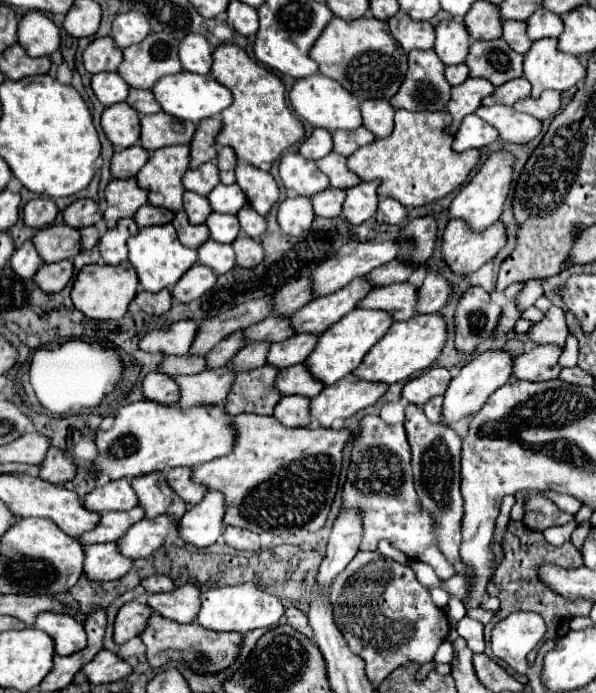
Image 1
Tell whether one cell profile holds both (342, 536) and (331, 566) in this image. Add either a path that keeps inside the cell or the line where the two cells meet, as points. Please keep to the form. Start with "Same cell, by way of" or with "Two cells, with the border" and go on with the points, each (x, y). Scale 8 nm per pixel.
Same cell, by way of (341, 552)

